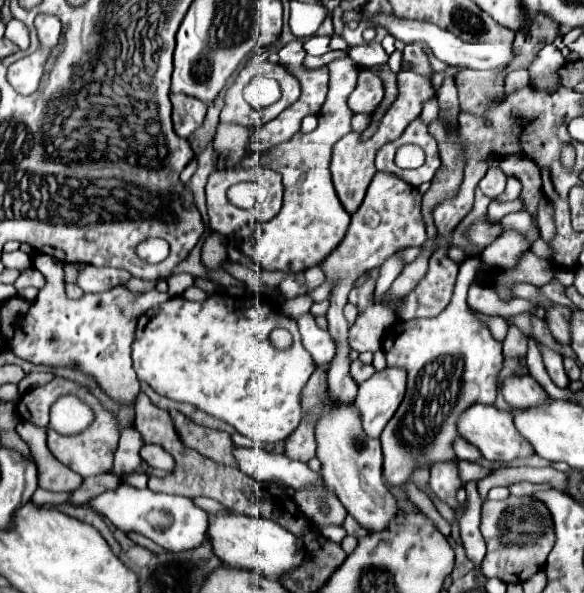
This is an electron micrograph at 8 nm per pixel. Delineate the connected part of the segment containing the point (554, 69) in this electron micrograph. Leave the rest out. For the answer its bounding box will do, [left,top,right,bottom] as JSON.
[528,45,566,93]

